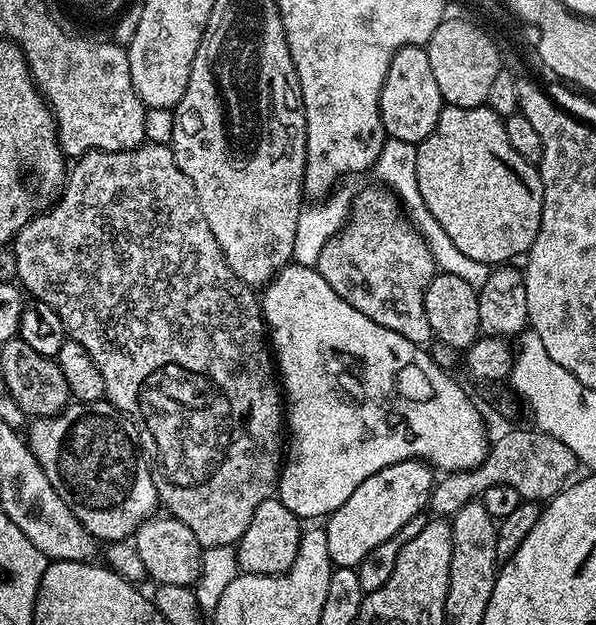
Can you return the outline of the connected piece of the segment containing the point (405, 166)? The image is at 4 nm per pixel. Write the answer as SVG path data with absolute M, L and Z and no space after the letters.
M388 138L377 157L373 175L379 178L376 180L382 186L398 194L399 201L403 204L404 212L409 216L411 224L415 226L419 236L429 245L436 268L442 274L461 277L465 281L469 281L471 287L480 289L491 275L492 268L481 261L473 261L473 257L465 257L465 253L461 253L461 249L457 249L457 245L453 245L453 241L449 241L449 237L445 237L445 229L441 229L441 225L437 225L437 217L433 217L433 213L429 213L429 209L417 189L417 153L415 148L416 144L414 143Z

